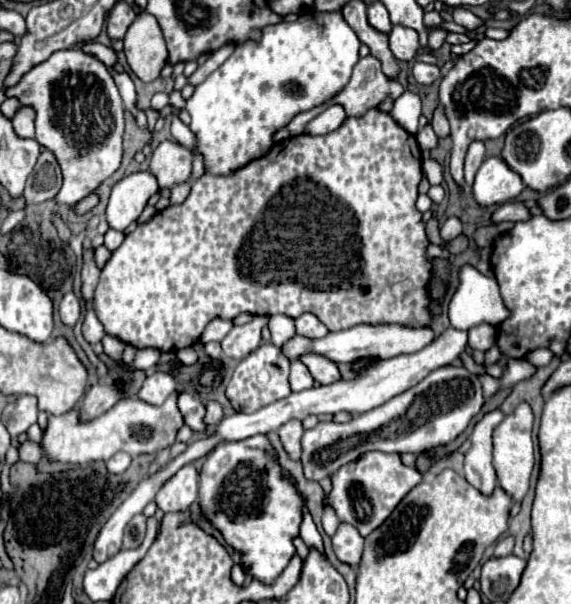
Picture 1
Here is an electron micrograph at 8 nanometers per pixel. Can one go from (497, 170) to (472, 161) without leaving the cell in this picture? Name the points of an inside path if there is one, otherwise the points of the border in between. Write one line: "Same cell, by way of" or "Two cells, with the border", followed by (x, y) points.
Two cells, with the border (470, 188), (473, 184), (475, 175), (477, 174), (479, 167), (483, 164), (484, 158)

